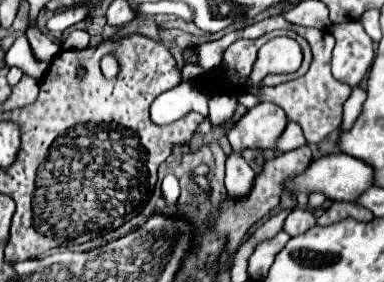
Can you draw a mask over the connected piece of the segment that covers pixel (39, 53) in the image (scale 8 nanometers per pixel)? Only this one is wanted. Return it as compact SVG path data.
M35 19L29 21L29 25L27 25L27 29L25 29L25 37L27 37L27 41L31 43L31 49L39 60L52 60L55 55L61 52L59 44L53 43L49 37L45 37L45 35L37 29Z

